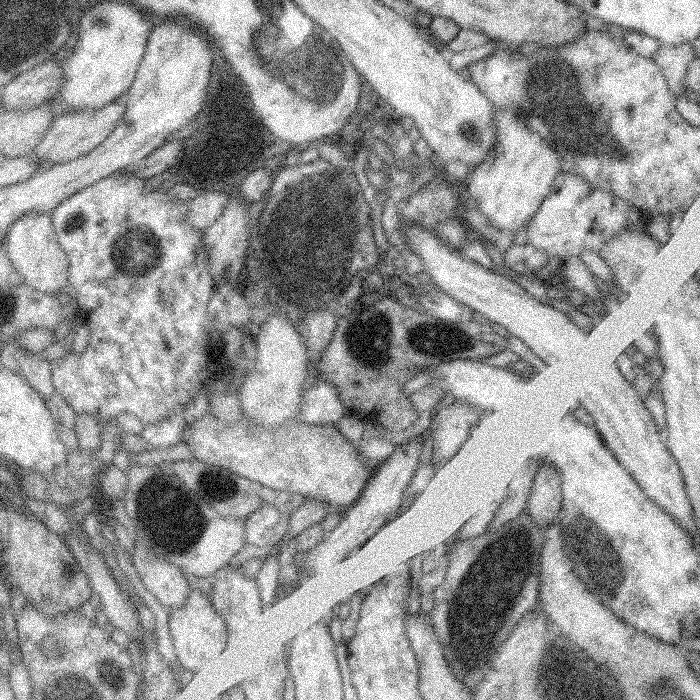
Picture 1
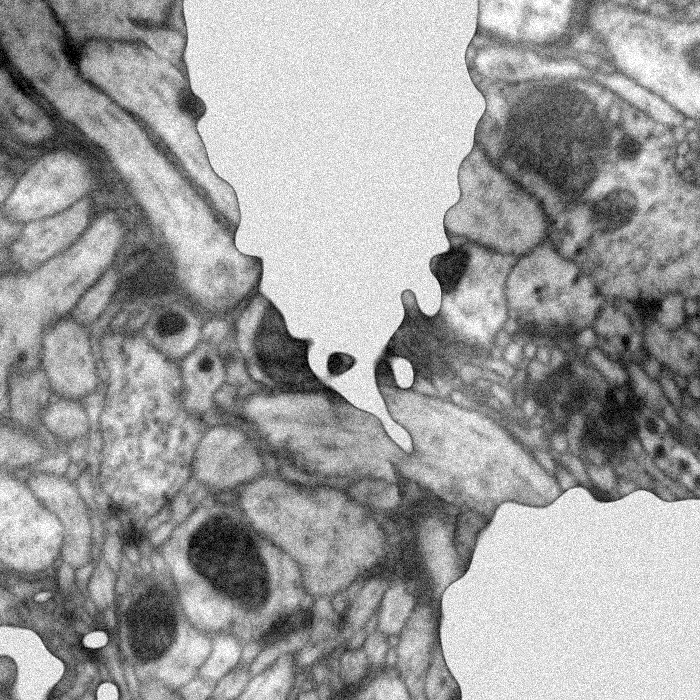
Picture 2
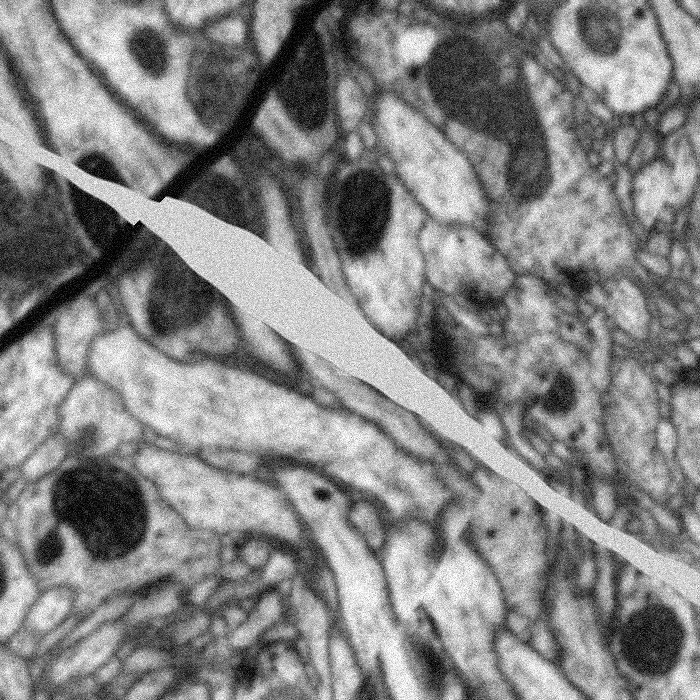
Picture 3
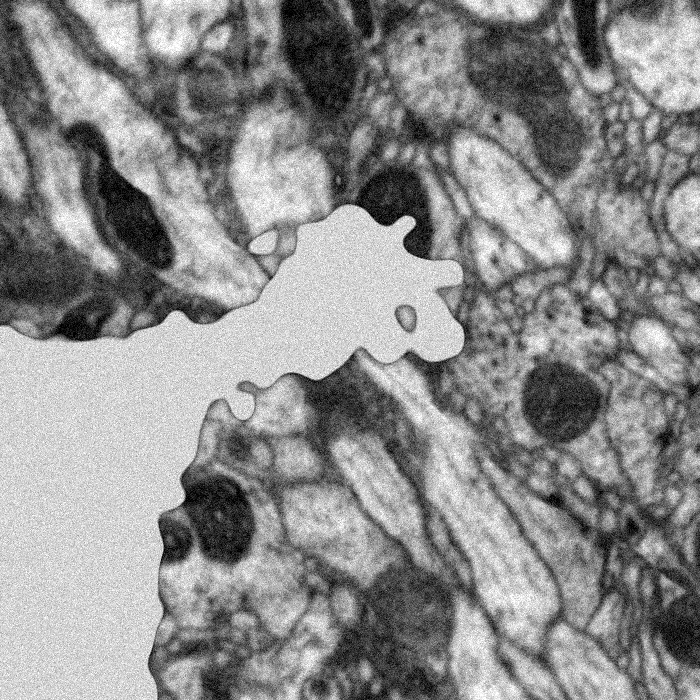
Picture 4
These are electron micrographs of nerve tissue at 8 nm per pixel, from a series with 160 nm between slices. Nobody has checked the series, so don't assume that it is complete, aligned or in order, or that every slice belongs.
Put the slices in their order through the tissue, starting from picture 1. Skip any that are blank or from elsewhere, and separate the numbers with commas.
1, 2, 3, 4

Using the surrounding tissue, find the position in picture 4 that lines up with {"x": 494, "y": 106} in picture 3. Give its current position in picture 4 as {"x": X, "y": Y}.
{"x": 527, "y": 95}

